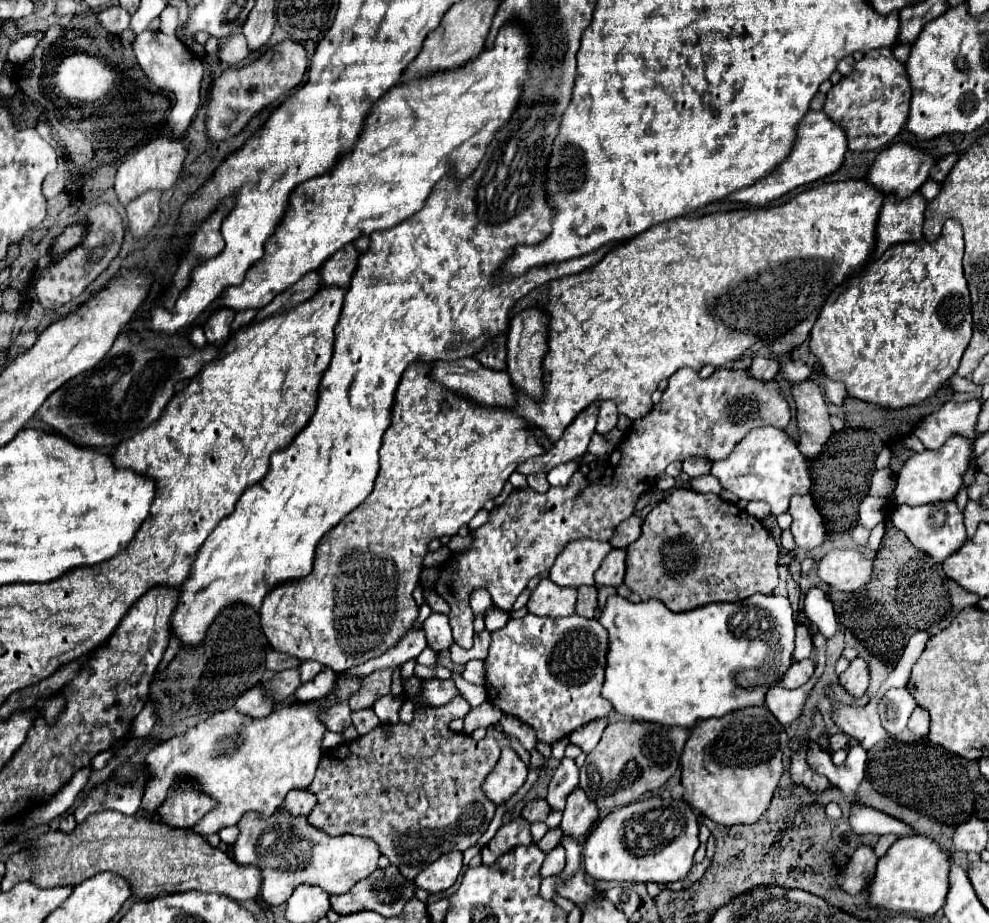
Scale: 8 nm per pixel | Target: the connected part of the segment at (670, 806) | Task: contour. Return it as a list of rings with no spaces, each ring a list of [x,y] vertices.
[[[650,797],[634,801],[626,807],[618,807],[610,811],[604,819],[600,819],[582,843],[584,857],[584,873],[594,881],[628,881],[628,883],[658,883],[668,885],[674,881],[682,881],[692,867],[692,857],[698,849],[698,819],[688,803],[684,801],[664,801],[662,797]]]

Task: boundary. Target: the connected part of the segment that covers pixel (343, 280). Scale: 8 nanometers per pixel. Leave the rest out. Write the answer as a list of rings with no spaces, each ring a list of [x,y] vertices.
[[[350,243],[342,247],[338,253],[334,253],[320,269],[320,287],[348,287],[350,277],[356,269],[356,259],[358,259],[356,247]]]

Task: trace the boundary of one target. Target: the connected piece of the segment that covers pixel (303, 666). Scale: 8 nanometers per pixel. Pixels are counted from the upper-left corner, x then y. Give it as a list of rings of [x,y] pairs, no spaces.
[[[306,661],[306,663],[300,663],[300,681],[302,683],[308,683],[310,679],[314,679],[314,675],[318,671],[322,671],[322,665],[320,663],[314,663],[314,661]]]

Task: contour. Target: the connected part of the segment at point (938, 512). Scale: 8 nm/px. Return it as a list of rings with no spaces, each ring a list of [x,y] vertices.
[[[940,501],[940,503],[930,503],[930,505],[920,505],[920,507],[910,507],[910,505],[898,505],[890,511],[892,523],[908,537],[908,541],[916,547],[934,557],[936,563],[942,563],[946,557],[956,553],[964,541],[966,541],[966,531],[962,523],[962,513],[958,511],[954,501]]]

